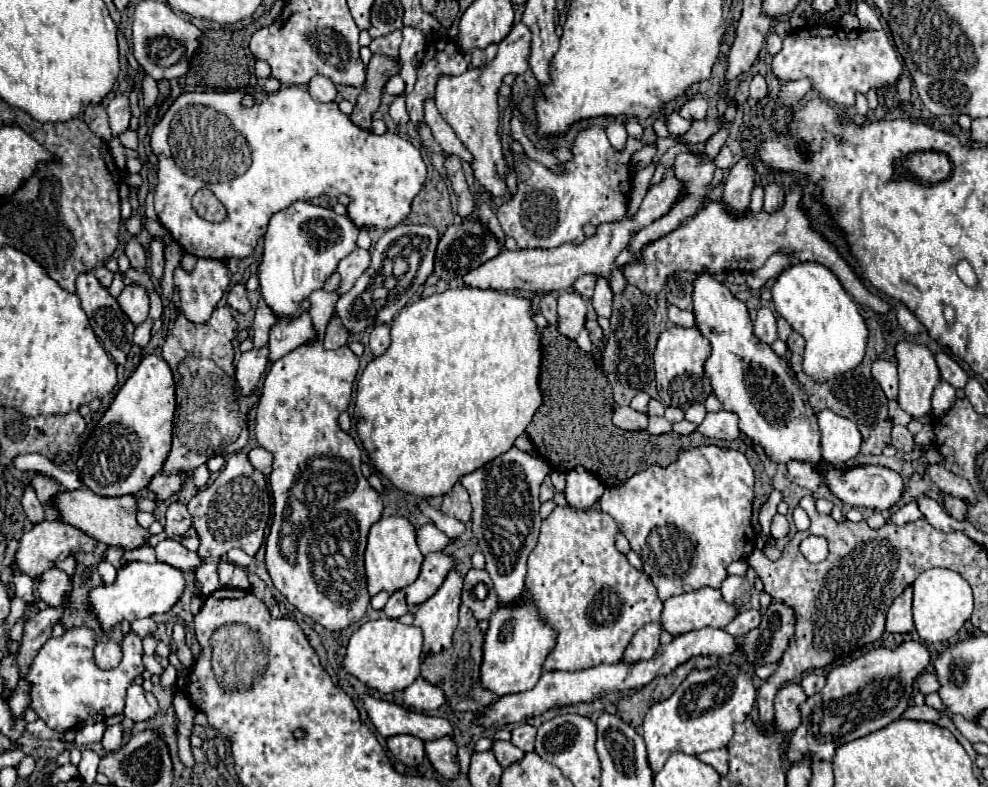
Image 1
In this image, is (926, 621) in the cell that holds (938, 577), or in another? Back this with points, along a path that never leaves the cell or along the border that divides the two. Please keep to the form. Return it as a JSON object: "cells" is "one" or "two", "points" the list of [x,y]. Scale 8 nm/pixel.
{"cells":"one","points":[[935,599]]}

